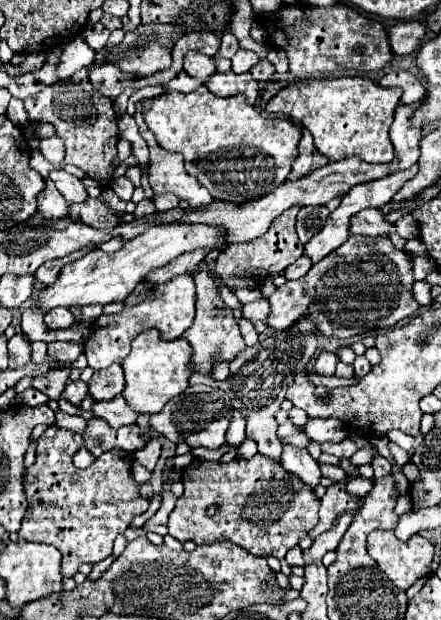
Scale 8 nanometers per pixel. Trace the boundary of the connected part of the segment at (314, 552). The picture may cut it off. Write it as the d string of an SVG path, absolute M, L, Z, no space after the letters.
M362 497L356 510L352 510L352 512L346 512L346 514L338 516L338 518L336 518L336 522L334 522L334 526L332 526L328 532L324 532L324 534L320 534L318 538L314 538L312 546L310 546L308 550L304 550L304 560L306 560L306 562L322 560L322 556L324 556L326 552L330 552L330 550L336 550L336 546L338 546L338 542L342 540L342 536L344 536L346 528L350 526L350 520L352 520L352 516L355 516L361 507Z

